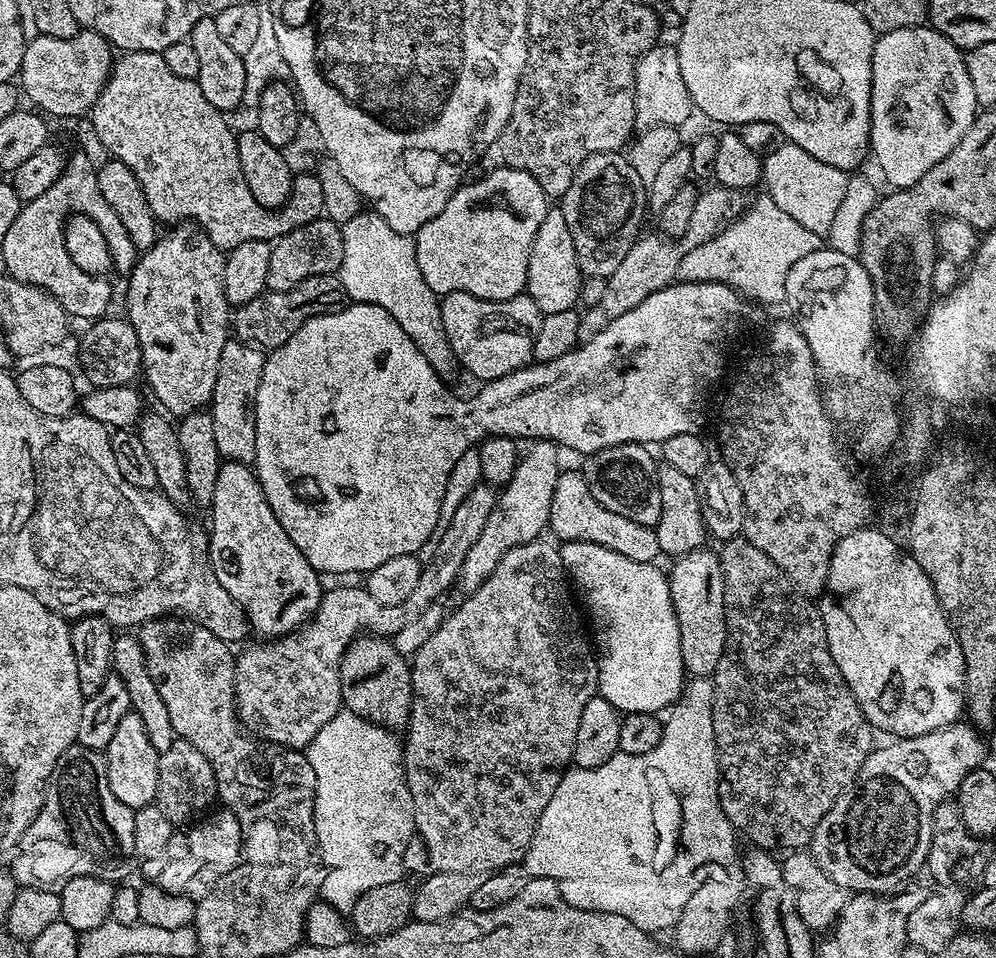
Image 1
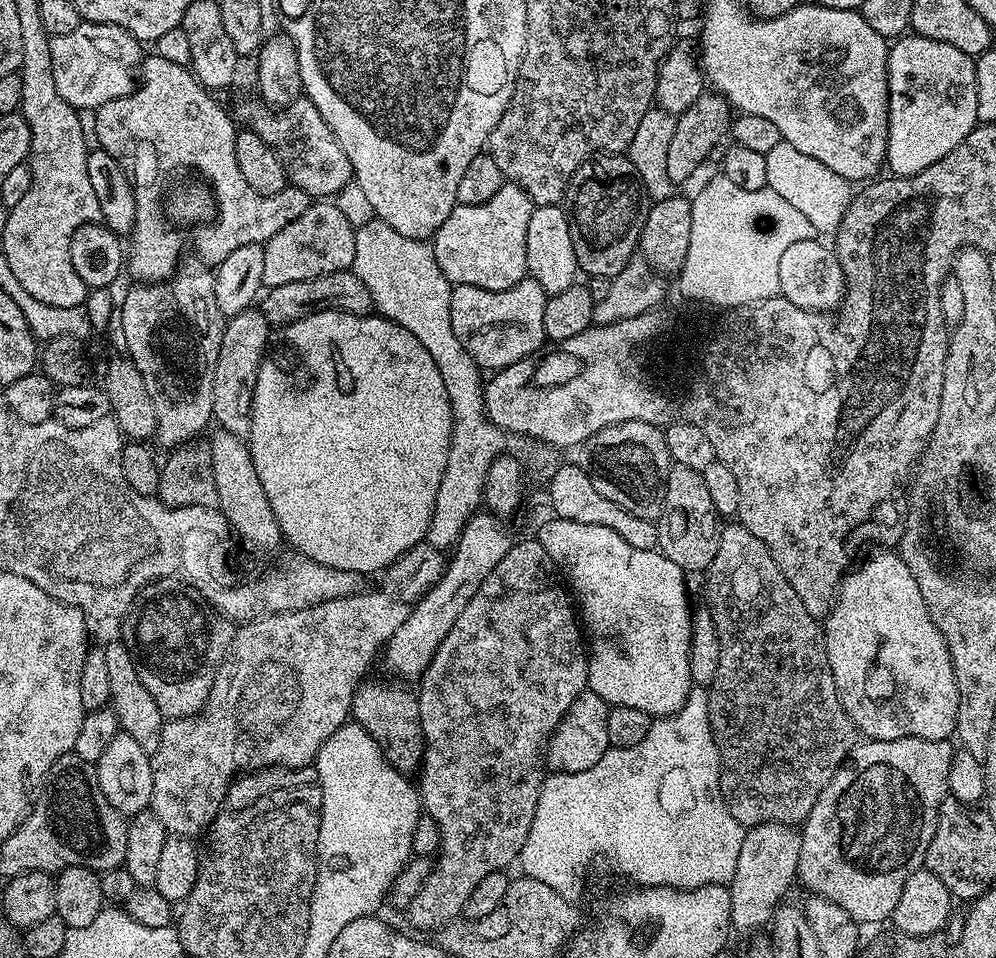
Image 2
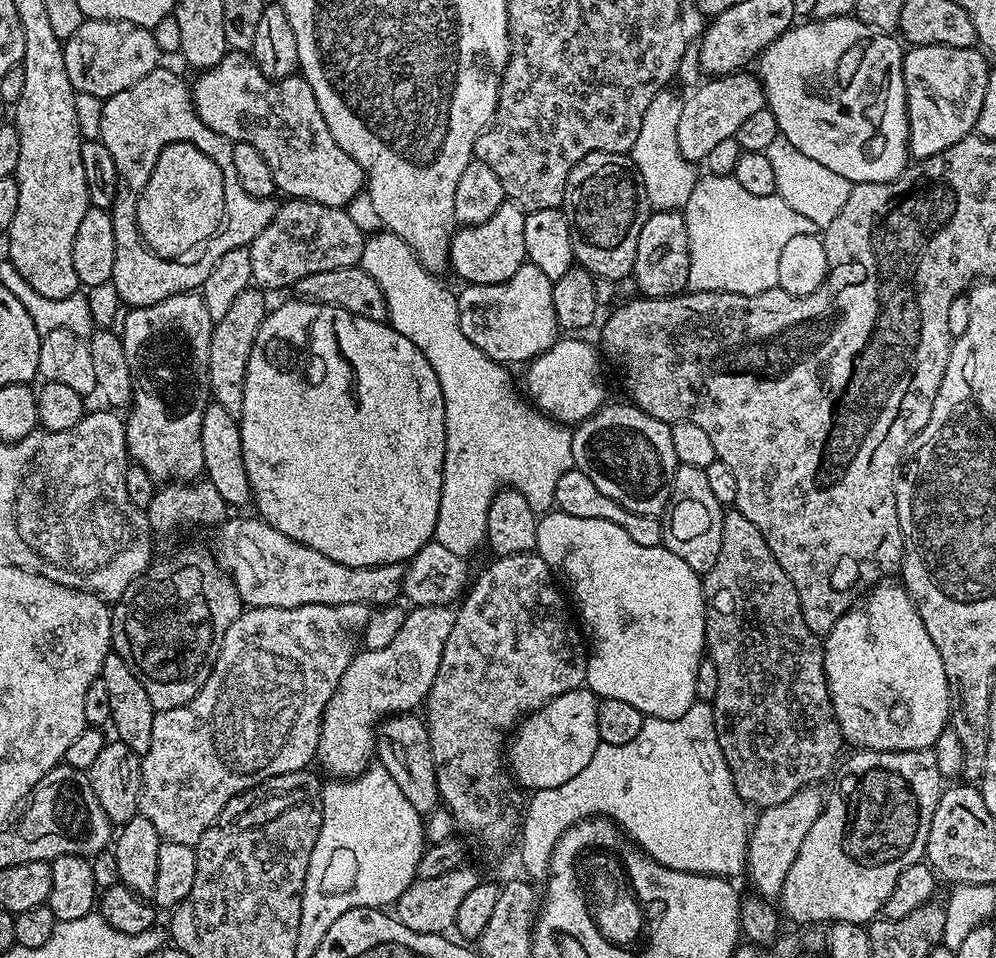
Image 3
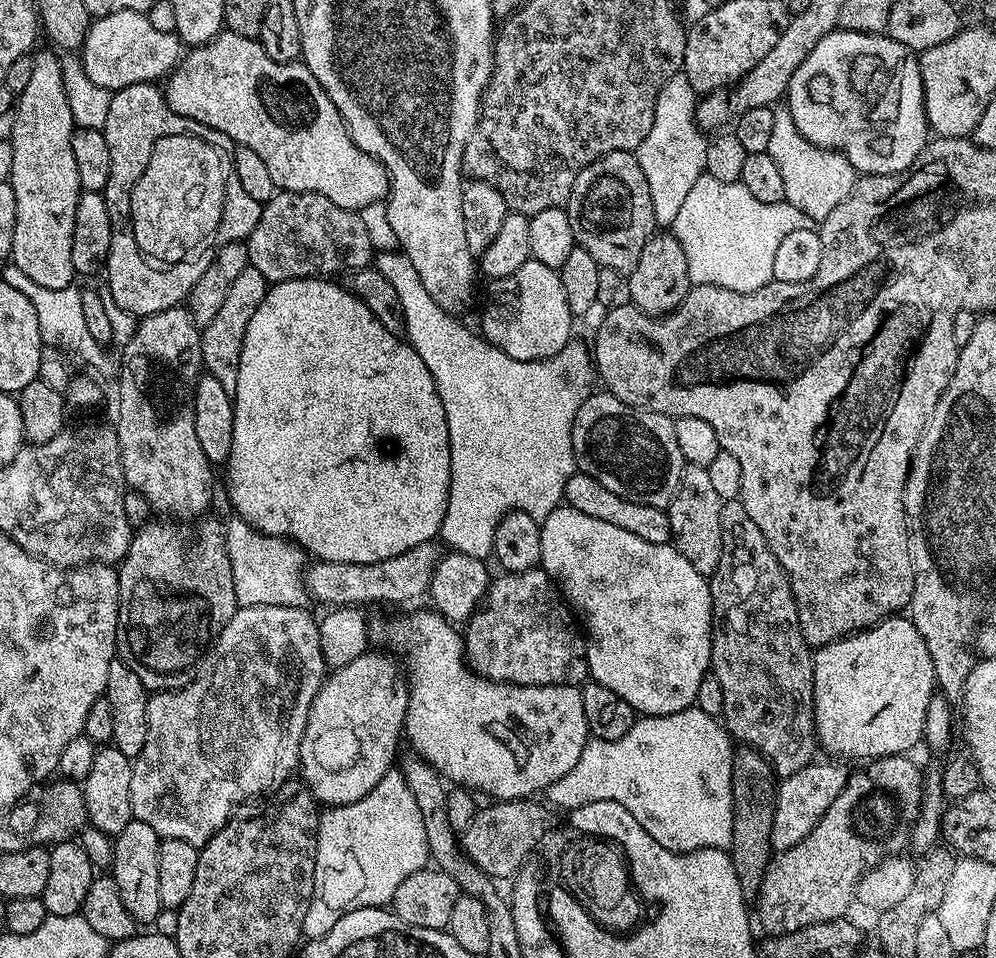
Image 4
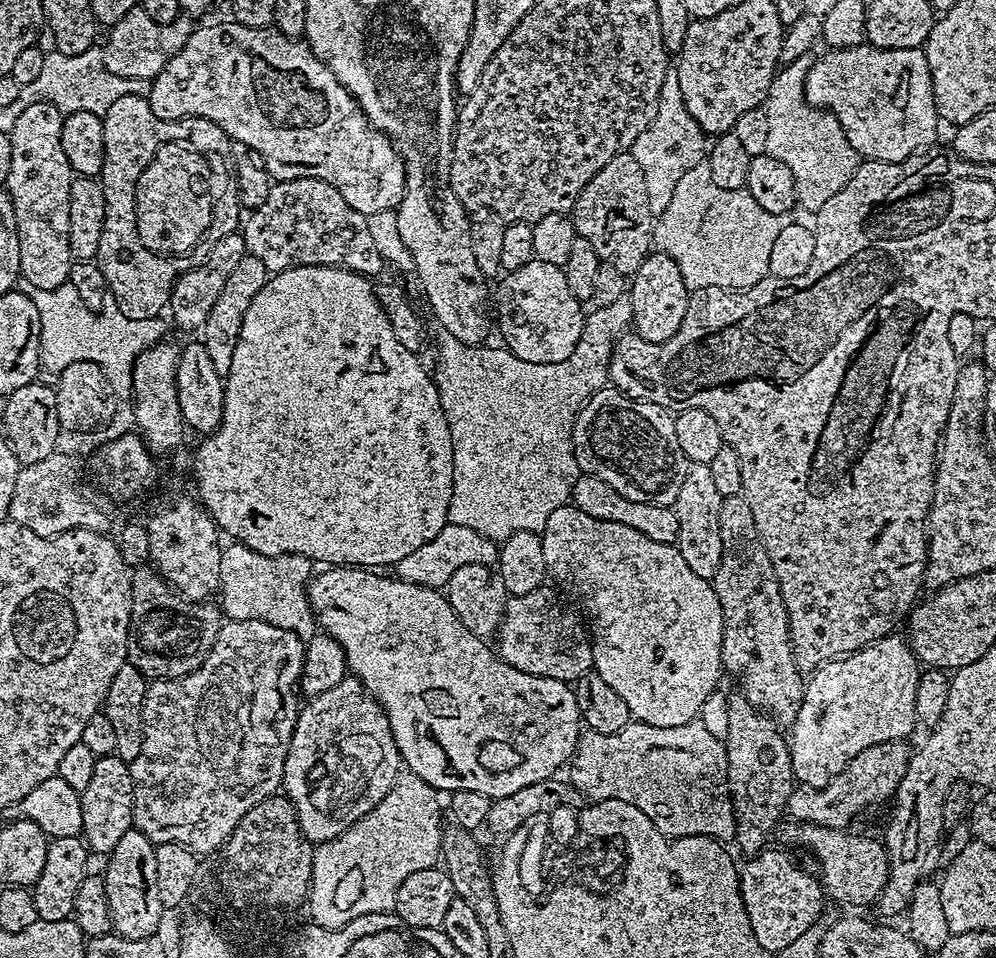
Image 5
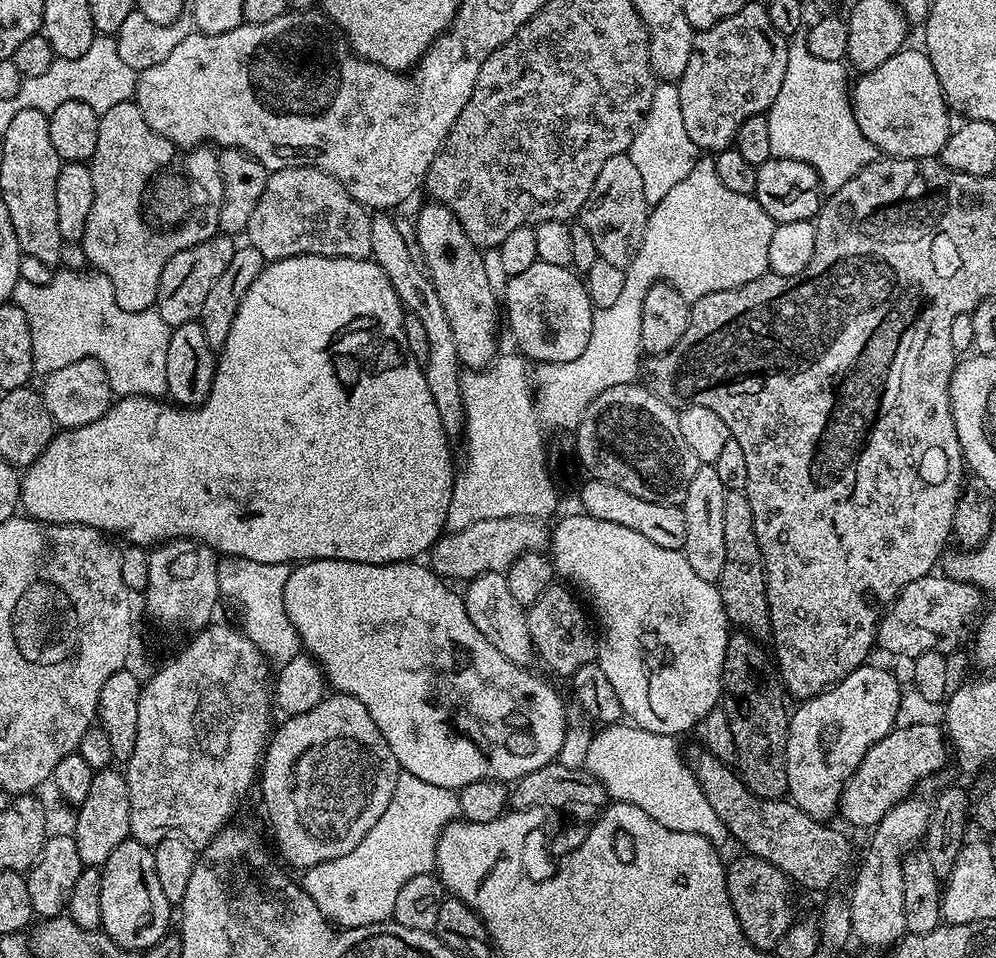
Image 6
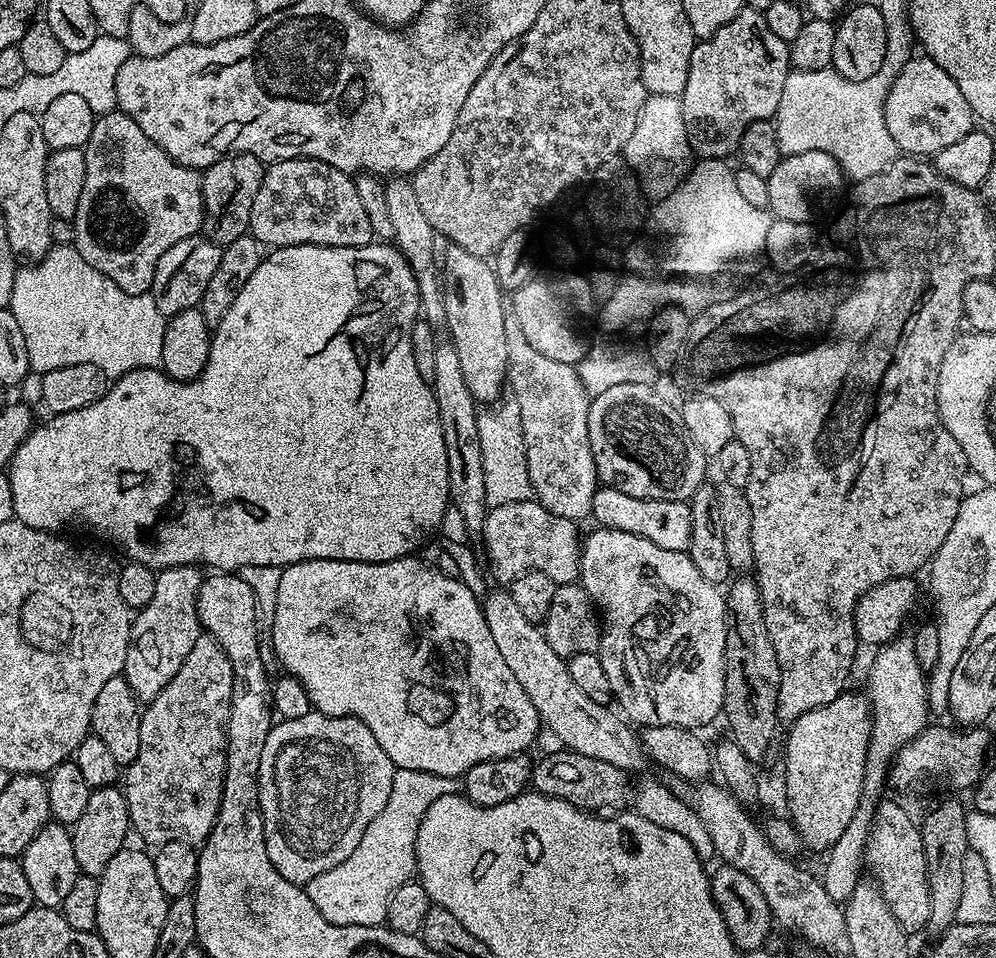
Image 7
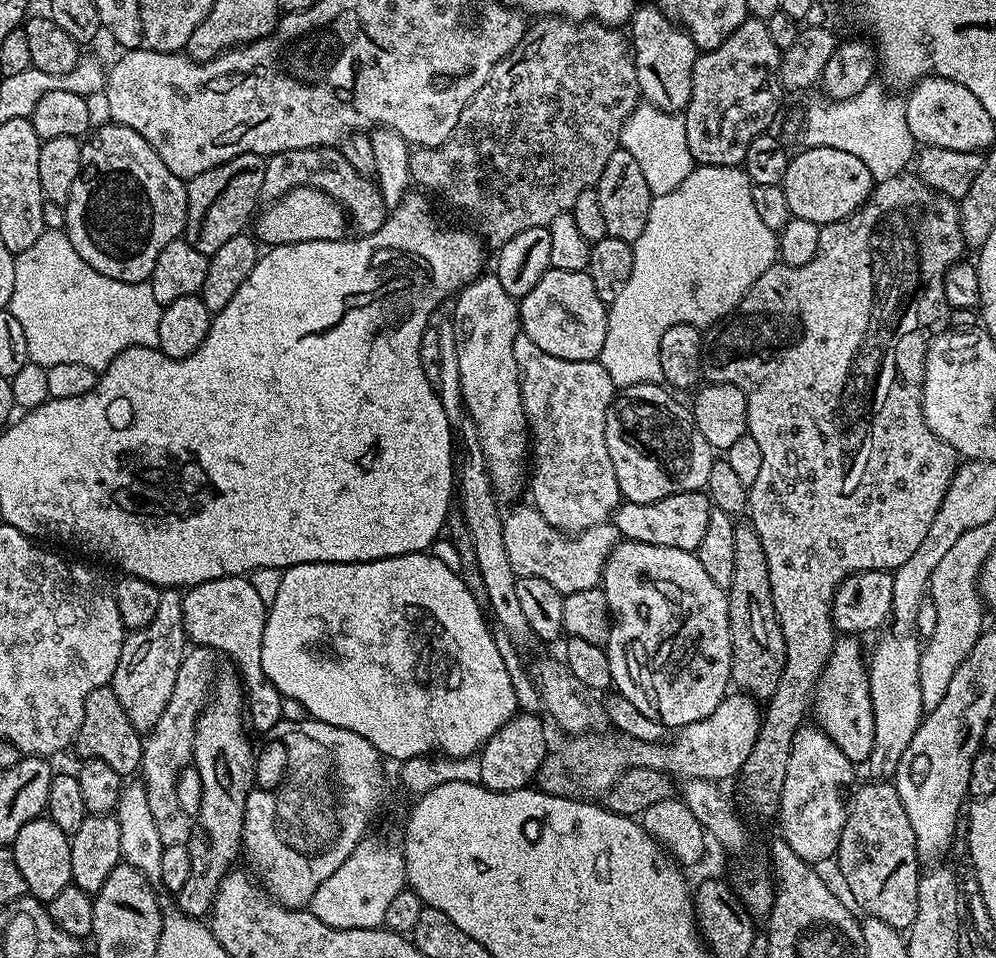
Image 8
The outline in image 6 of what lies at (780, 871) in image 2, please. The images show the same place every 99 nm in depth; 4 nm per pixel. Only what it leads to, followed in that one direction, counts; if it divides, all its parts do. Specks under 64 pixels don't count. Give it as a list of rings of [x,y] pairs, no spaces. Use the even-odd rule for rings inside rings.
[[[939,723],[936,724],[897,726],[878,741],[845,784],[840,796],[839,815],[844,815],[856,828],[871,830],[894,805],[917,791],[916,784],[934,775],[947,760],[949,763],[950,745],[946,732]]]

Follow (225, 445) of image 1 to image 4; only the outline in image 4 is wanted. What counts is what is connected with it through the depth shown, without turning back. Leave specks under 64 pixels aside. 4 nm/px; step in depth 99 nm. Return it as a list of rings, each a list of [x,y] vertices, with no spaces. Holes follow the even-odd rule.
[[[249,267],[238,274],[238,279],[230,285],[226,299],[210,322],[203,325],[200,334],[200,345],[202,346],[202,368],[207,375],[218,378],[218,383],[226,389],[229,394],[235,393],[238,386],[238,362],[242,358],[242,342],[246,338],[246,326],[250,326],[250,318],[254,310],[262,306],[262,298],[266,298],[270,285],[258,270]]]

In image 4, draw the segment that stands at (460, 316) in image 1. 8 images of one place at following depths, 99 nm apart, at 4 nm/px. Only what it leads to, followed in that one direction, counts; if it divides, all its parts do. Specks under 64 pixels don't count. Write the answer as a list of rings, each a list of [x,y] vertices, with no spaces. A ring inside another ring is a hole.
[[[528,259],[501,280],[491,281],[488,301],[484,304],[484,317],[478,325],[484,339],[495,348],[519,360],[551,360],[573,339],[574,317],[566,306],[560,273],[542,262]]]

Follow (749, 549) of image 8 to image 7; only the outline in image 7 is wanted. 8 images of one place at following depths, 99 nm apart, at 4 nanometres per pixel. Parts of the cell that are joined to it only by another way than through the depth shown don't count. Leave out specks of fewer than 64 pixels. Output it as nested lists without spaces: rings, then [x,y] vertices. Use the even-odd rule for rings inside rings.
[[[751,575],[733,579],[726,588],[728,633],[726,634],[726,686],[724,687],[723,719],[728,719],[730,738],[754,762],[768,756],[778,721],[778,682],[780,667],[774,642],[766,630],[766,614],[762,610],[762,594]]]

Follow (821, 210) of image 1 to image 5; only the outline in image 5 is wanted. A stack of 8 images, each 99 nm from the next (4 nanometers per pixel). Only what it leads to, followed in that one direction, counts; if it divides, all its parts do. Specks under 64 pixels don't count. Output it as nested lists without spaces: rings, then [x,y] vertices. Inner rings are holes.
[[[806,55],[790,64],[784,64],[772,79],[766,101],[770,118],[767,155],[790,166],[790,174],[794,174],[796,183],[797,205],[809,210],[818,209],[828,199],[834,198],[834,194],[838,194],[838,190],[850,182],[858,167],[854,146],[850,146],[838,118],[834,118],[832,112],[814,108],[806,98],[804,87],[812,62],[813,57]]]

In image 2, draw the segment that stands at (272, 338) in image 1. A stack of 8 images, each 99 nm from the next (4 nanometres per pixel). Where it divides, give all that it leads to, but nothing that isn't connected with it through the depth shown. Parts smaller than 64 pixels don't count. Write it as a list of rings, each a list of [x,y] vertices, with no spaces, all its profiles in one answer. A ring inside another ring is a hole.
[[[335,272],[318,278],[306,278],[302,282],[286,282],[286,286],[274,286],[263,293],[258,311],[268,320],[269,325],[283,326],[306,318],[315,312],[345,312],[355,316],[367,316],[373,311],[370,290],[355,272]]]

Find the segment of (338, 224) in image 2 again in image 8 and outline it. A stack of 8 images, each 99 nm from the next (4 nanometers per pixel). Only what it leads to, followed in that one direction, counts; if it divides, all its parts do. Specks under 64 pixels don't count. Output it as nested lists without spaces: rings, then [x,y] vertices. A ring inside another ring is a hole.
[[[339,147],[299,148],[276,152],[265,159],[266,178],[262,178],[261,197],[271,202],[282,198],[295,188],[317,188],[326,193],[344,207],[351,227],[361,236],[374,234],[374,230],[382,230],[390,209],[383,201],[379,186],[375,179],[358,174],[350,162],[340,153]]]

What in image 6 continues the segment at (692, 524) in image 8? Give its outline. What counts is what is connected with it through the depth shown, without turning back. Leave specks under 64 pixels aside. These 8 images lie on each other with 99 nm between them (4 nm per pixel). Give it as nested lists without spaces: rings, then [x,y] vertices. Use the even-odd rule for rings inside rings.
[[[585,479],[580,488],[579,511],[590,518],[602,518],[602,522],[615,522],[618,526],[627,526],[629,530],[638,530],[650,538],[657,546],[666,546],[666,550],[675,552],[683,549],[686,542],[686,518],[684,509],[678,504],[663,504],[662,502],[646,502],[642,498],[634,498],[627,490],[622,490],[610,482]]]

